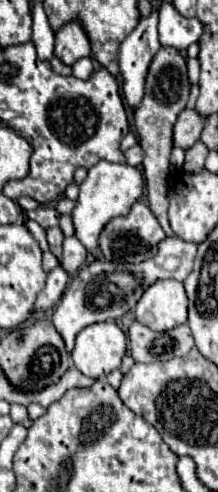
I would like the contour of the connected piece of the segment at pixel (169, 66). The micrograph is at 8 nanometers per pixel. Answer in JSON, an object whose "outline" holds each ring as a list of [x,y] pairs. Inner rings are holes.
{"outline":[[[160,48],[158,54],[152,58],[152,64],[148,68],[146,86],[144,86],[144,98],[134,110],[134,124],[136,132],[140,136],[140,146],[144,148],[144,176],[148,186],[148,202],[152,214],[158,218],[160,226],[168,236],[172,236],[172,228],[168,222],[168,180],[170,180],[170,152],[172,152],[172,130],[176,124],[178,114],[186,108],[190,96],[190,82],[188,82],[188,70],[186,70],[186,58],[176,48]]]}

